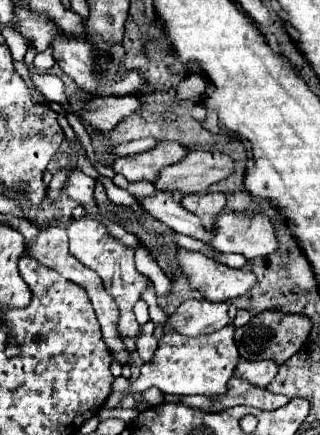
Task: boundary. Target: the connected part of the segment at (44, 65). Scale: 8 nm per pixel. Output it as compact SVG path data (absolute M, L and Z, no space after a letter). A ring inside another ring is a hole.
M47 48L45 52L41 52L41 54L35 56L35 60L33 60L33 66L35 66L39 72L49 70L53 64L55 64L55 60L53 60L53 54L51 54L51 48Z

